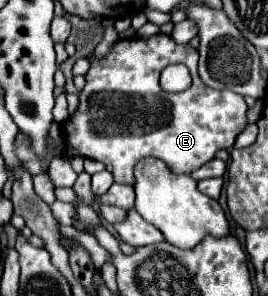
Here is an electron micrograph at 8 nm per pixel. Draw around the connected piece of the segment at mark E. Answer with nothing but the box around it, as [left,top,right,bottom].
[60,35,248,185]

